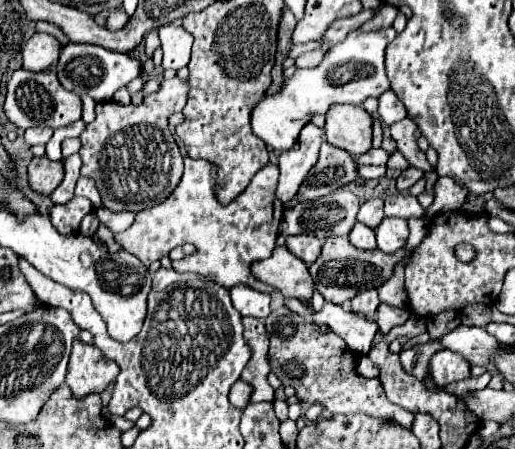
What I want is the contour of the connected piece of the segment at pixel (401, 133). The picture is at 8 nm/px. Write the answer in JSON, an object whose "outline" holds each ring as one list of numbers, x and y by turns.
{"outline":[[404,118,402,122,396,122,390,126,392,140,396,142,398,150,408,158,408,162,420,168,422,172,434,172,434,166,430,166,430,162,426,160,426,154,416,144,416,132,418,132,418,126,412,118]]}

